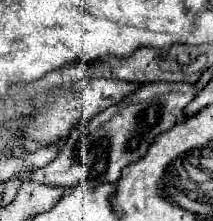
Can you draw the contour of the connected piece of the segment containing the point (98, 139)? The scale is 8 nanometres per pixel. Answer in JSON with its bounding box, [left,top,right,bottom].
[32,82,196,188]

